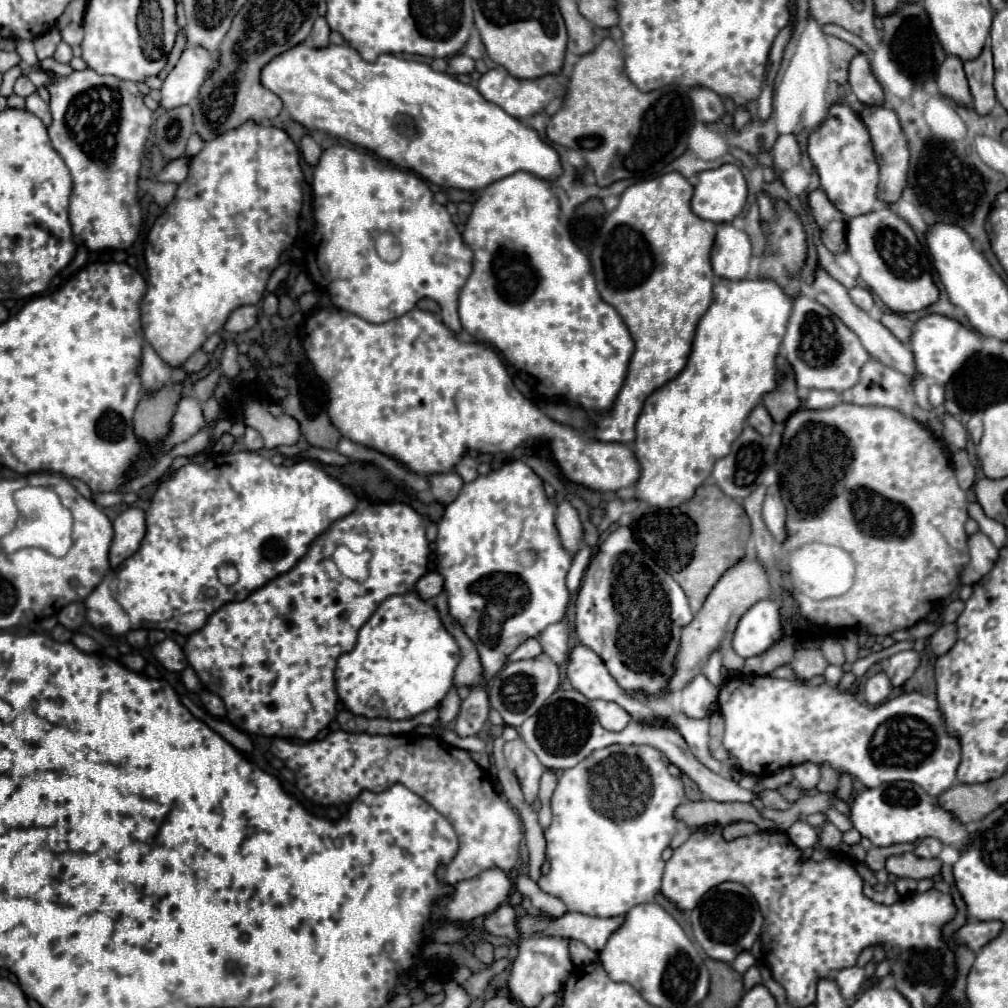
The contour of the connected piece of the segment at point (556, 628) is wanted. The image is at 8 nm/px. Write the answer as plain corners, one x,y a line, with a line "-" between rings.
565,621
553,623
549,625
541,635
539,635
539,643
543,647
543,651
557,663
563,665
569,659
569,633
567,633
567,625

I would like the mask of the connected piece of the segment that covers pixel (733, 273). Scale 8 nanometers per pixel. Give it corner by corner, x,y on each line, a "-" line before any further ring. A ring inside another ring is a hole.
719,223
715,245
711,249
711,265
713,265
715,275
717,277
729,277
733,281
747,277
749,257
751,257
751,241
749,241
747,233
741,229
735,229
731,223

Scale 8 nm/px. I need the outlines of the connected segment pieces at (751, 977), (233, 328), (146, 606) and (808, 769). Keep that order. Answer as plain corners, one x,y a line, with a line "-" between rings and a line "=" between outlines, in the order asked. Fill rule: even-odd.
751,967
751,969
743,975
743,985
745,985
745,989
751,989
751,987
755,987
755,985
759,985
759,983
763,983
763,977
761,977
761,973
759,973
757,967
=
243,305
243,307
235,309
225,323
225,331
243,333
243,331
251,329
257,323
257,313
259,313
259,309
255,305
=
237,451
213,455
205,463
187,463
171,473
157,487
151,505
145,511
147,531
141,547
121,563
117,575
115,571
109,571
85,599
87,621
111,635
125,635
141,627
159,627
189,635
197,631
201,623
205,625
207,619
225,603
243,601
255,589
263,587
277,575
287,573
307,553
317,537
321,537
335,521
349,515
357,505
357,497
317,465
317,461
299,461
295,465
277,467
259,453
-
223,563
233,563
239,571
239,581
231,587
217,579
217,569
-
181,607
193,611
181,615
=
805,763
805,765
797,765
797,767
791,767
793,771
793,777
795,781
803,787
803,789
815,789
819,779
821,779
821,771
817,765
813,763

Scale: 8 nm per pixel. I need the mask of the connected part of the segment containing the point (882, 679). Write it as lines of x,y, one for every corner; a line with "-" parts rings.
877,673
865,683
863,695
869,705
881,705
883,701
887,701
891,691
893,691
893,687
889,685
889,677
885,677
885,673

